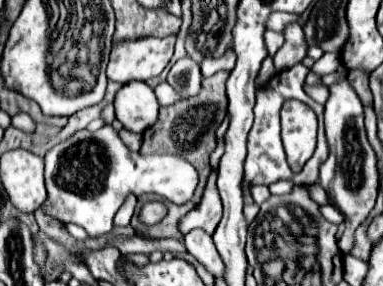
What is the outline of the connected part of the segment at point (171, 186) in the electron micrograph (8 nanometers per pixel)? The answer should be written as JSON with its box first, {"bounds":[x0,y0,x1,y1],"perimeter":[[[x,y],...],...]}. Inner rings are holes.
{"bounds":[45,125,197,237],"perimeter":[[[103,125],[95,133],[77,131],[45,155],[45,185],[49,193],[45,211],[63,223],[77,223],[87,229],[89,237],[101,237],[113,229],[113,217],[129,193],[137,197],[155,193],[173,203],[187,203],[197,183],[197,169],[181,155],[131,153],[111,125]]]}

